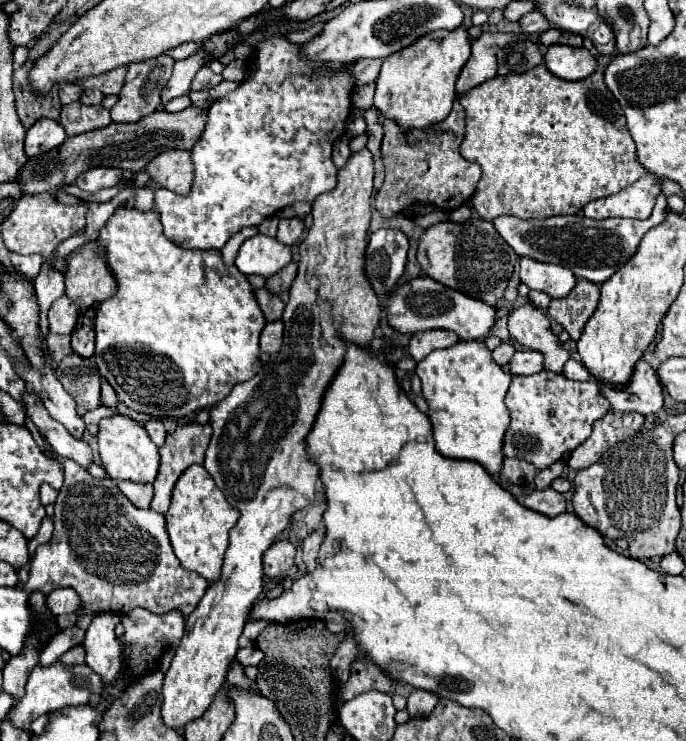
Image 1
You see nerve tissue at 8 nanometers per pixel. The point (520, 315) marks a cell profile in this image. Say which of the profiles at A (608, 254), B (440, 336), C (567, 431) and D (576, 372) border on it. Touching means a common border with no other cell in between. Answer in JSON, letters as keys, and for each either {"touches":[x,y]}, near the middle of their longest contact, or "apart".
{"A":"apart","B":"apart","C":{"touches":[552,371]},"D":{"touches":[564,364]}}

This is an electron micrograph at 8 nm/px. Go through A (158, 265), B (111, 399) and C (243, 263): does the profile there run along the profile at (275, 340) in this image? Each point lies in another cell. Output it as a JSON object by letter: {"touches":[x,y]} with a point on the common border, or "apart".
{"A":{"touches":[259,338]},"B":"apart","C":"apart"}

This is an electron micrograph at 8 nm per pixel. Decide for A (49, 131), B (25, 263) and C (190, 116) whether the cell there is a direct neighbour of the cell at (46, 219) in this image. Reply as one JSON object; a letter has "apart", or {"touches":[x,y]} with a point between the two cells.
{"A":"apart","B":{"touches":[29,254]},"C":{"touches":[38,193]}}

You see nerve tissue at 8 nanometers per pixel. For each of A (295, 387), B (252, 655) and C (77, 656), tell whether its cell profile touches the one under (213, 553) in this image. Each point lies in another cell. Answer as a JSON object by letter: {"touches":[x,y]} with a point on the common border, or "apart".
{"A":{"touches":[228,504]},"B":"apart","C":"apart"}

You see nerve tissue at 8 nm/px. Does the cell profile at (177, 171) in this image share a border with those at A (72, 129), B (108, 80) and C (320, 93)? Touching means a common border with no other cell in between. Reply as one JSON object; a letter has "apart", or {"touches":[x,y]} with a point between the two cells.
{"A":"apart","B":"apart","C":{"touches":[191,182]}}

